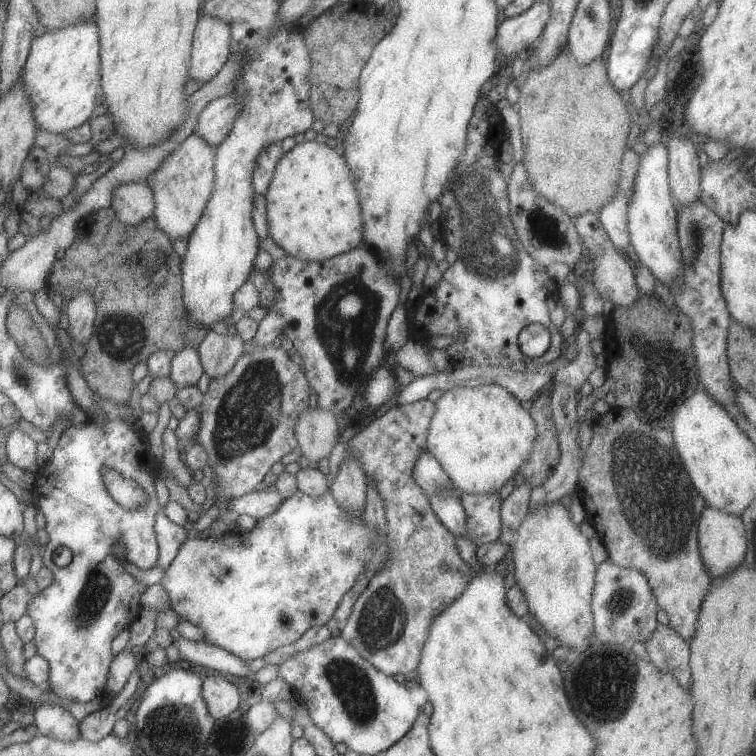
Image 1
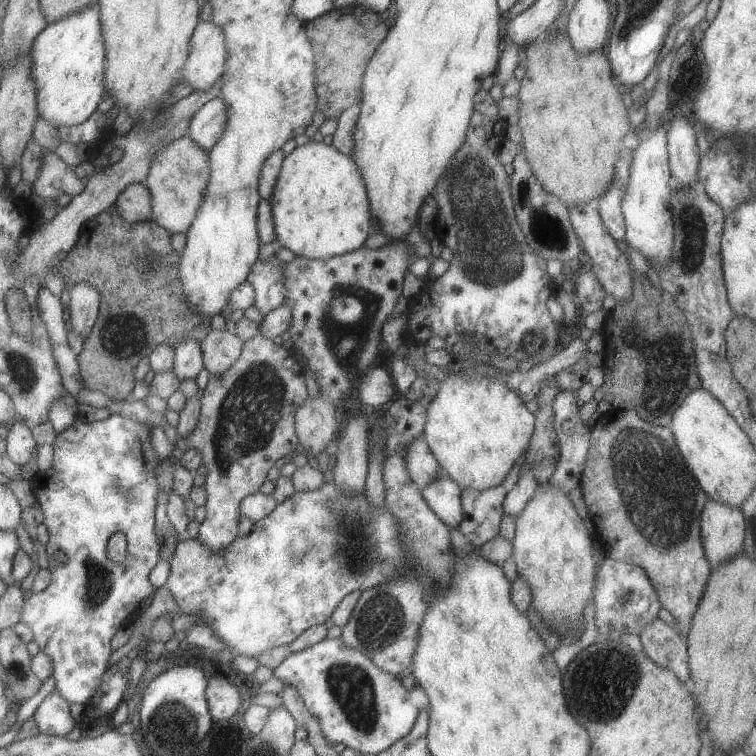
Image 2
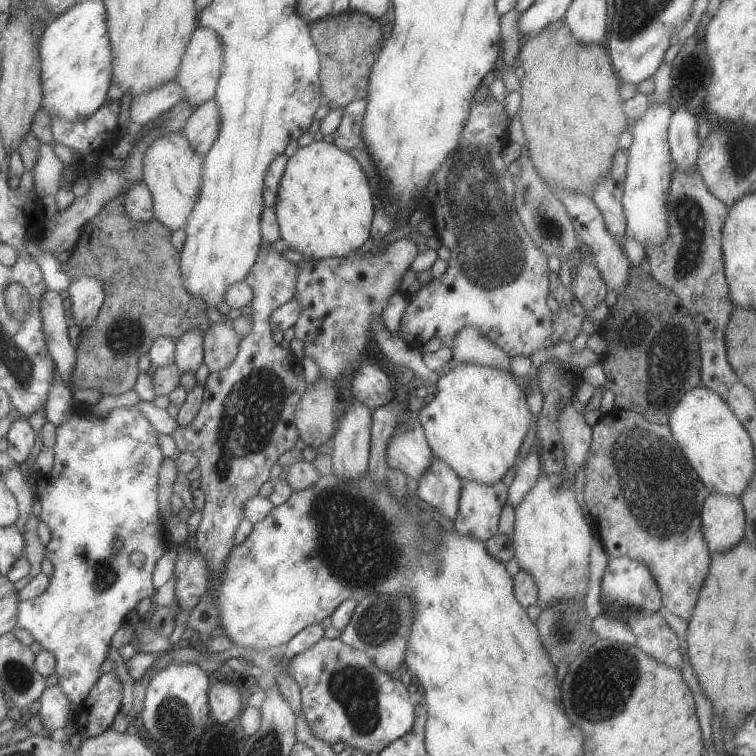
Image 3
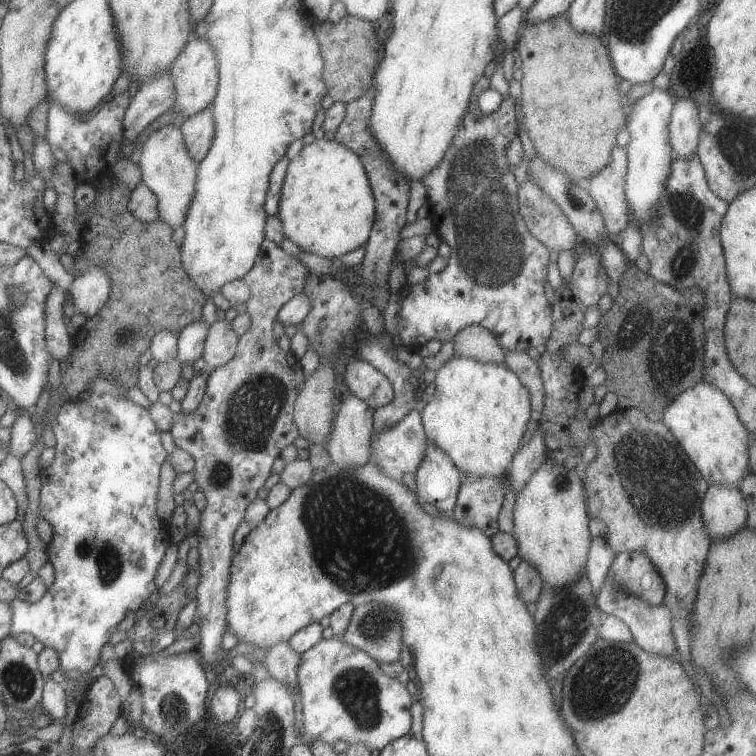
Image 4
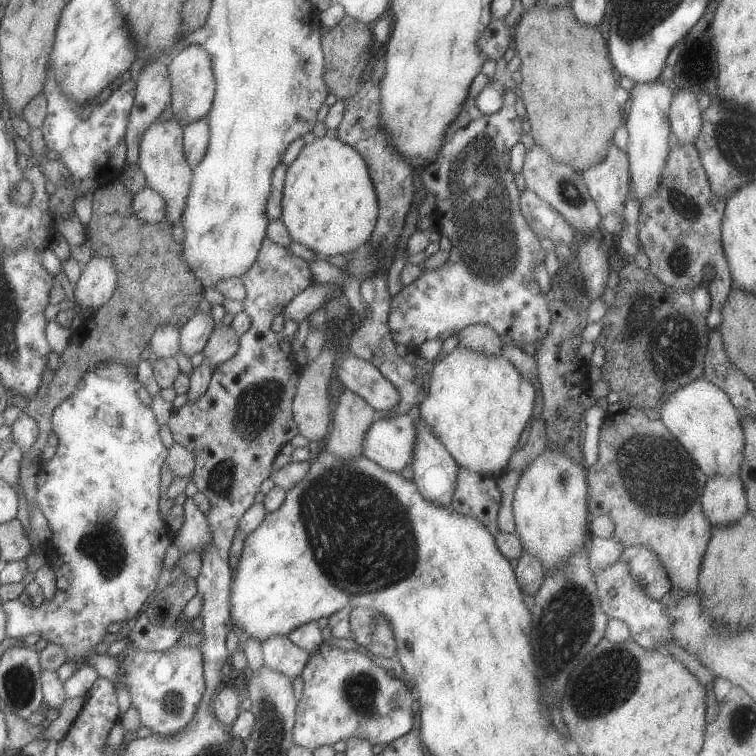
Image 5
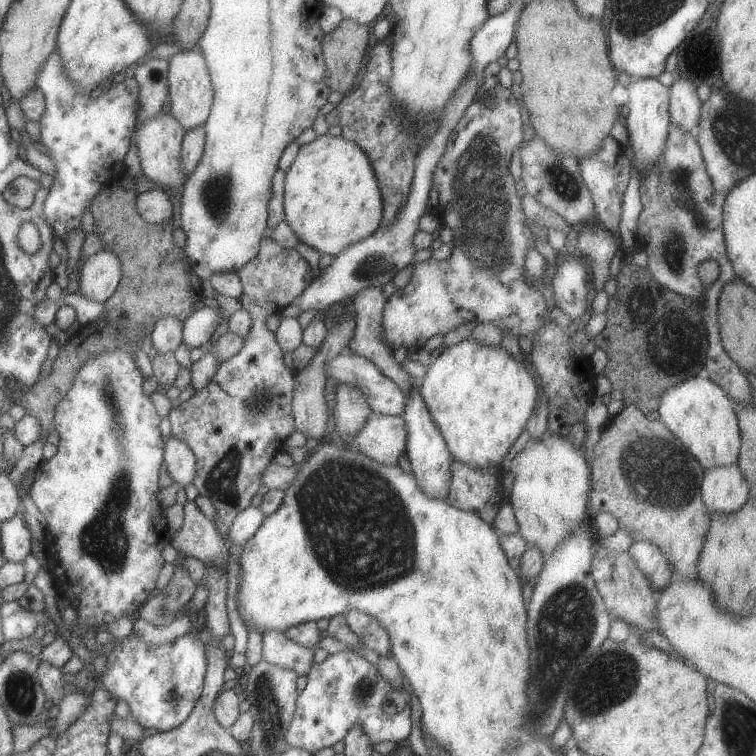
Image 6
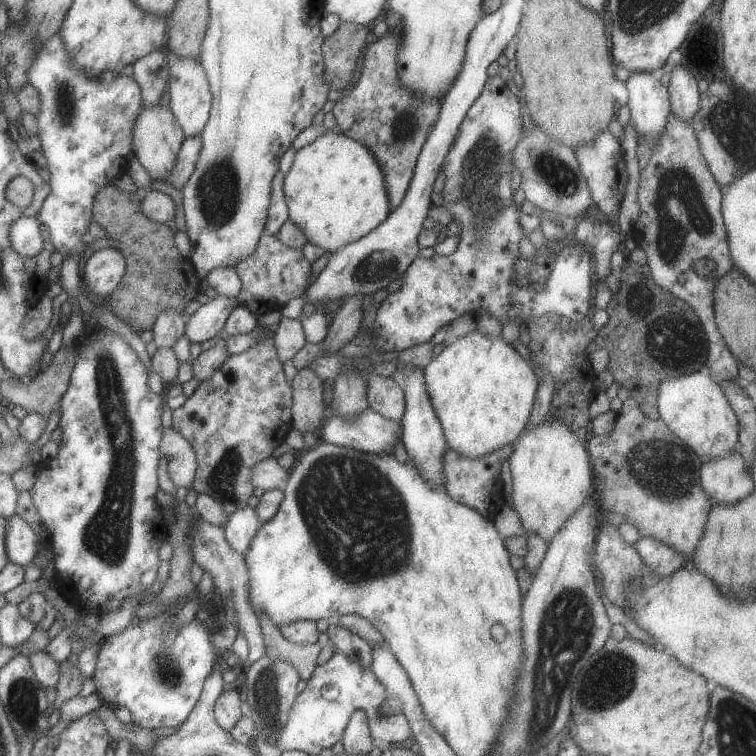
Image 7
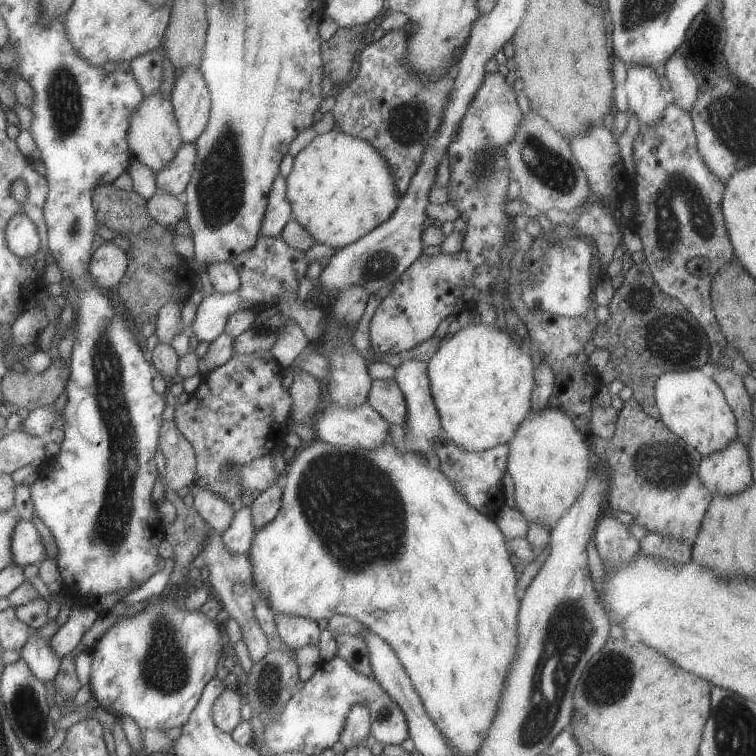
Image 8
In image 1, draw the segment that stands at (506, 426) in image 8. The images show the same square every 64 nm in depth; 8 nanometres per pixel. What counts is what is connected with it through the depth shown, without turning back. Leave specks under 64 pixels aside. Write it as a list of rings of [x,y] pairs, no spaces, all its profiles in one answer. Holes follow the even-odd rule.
[[[483,384],[477,388],[452,386],[443,390],[435,399],[435,410],[429,423],[426,436],[426,450],[440,464],[453,486],[462,493],[498,494],[501,487],[527,462],[536,430],[529,413],[521,408],[519,401],[506,388],[496,384]]]

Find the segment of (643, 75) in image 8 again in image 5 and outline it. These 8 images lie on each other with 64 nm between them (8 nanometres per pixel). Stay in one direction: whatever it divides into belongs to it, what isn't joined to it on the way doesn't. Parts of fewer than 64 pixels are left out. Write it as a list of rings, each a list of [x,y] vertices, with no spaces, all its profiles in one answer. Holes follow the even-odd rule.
[[[655,81],[648,83],[634,83],[628,92],[631,101],[630,111],[625,114],[623,121],[628,132],[626,148],[624,148],[629,163],[628,192],[631,192],[631,196],[635,196],[639,206],[643,199],[651,196],[660,187],[659,178],[663,174],[665,160],[669,154],[671,132],[668,112],[673,98],[672,85]]]

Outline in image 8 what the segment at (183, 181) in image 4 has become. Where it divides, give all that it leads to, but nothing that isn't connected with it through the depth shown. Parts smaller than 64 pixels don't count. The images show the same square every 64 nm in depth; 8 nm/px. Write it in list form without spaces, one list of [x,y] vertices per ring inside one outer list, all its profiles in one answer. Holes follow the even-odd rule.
[[[155,91],[144,97],[132,113],[126,139],[132,158],[156,174],[167,166],[181,146],[178,123],[169,98]]]

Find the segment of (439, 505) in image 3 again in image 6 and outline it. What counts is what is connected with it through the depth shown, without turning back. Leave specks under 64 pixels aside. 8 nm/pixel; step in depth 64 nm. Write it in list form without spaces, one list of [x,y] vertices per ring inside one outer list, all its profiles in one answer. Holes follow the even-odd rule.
[[[416,381],[406,393],[404,412],[400,416],[403,418],[406,431],[404,454],[409,458],[416,484],[427,497],[445,499],[449,489],[449,468],[453,458],[423,403],[419,381]]]

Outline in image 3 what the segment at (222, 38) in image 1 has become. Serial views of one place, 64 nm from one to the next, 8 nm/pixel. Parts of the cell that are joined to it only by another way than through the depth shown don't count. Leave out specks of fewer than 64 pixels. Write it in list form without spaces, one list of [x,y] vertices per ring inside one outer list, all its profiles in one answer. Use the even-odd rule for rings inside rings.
[[[197,27],[189,37],[185,54],[181,58],[181,64],[177,68],[174,81],[183,88],[185,102],[197,107],[203,102],[214,98],[215,88],[220,75],[221,60],[223,60],[223,48],[219,44],[219,38],[211,28]]]

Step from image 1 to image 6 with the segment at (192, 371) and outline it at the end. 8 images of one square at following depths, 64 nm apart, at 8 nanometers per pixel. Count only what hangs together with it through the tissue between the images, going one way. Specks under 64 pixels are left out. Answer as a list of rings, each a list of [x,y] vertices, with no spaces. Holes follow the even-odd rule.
[[[204,306],[182,323],[182,342],[189,349],[207,346],[215,328],[225,319],[219,311],[219,308],[216,311]]]

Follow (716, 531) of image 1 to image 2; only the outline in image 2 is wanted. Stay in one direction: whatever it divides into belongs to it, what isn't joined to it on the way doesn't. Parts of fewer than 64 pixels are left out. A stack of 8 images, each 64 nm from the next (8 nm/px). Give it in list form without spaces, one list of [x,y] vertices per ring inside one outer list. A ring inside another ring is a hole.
[[[707,499],[699,526],[703,554],[711,569],[744,552],[744,518],[740,508]]]

